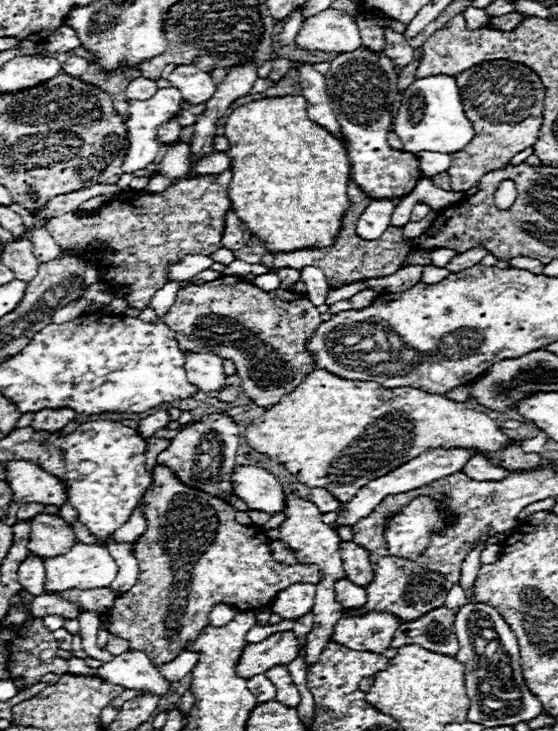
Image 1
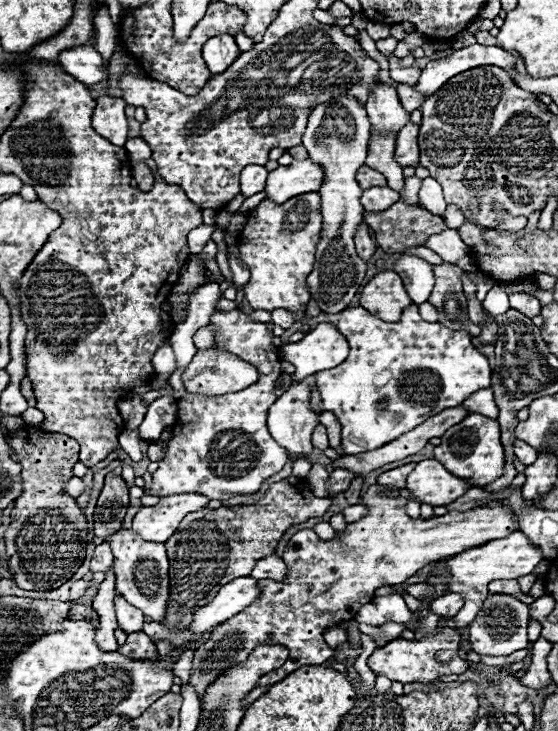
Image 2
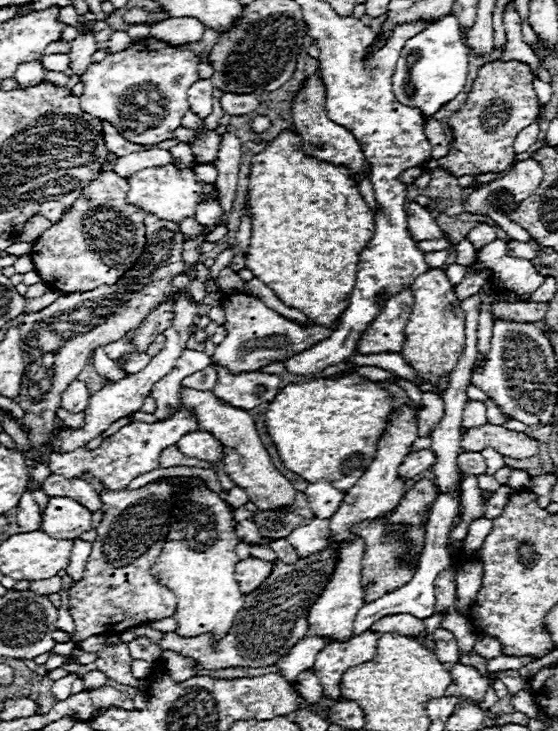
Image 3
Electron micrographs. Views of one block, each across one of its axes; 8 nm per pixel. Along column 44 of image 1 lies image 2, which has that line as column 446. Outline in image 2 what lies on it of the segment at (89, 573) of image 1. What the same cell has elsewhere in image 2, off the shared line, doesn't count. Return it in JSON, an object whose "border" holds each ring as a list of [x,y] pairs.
{"border":[[[512,532],[508,538],[490,540],[478,548],[470,548],[448,560],[440,560],[438,566],[444,566],[448,570],[448,582],[446,582],[448,592],[460,592],[460,596],[464,596],[464,606],[456,620],[458,630],[476,618],[476,612],[482,608],[488,596],[488,584],[492,580],[514,580],[518,576],[532,574],[532,570],[540,560],[542,560],[542,552],[534,548],[522,532]]]}

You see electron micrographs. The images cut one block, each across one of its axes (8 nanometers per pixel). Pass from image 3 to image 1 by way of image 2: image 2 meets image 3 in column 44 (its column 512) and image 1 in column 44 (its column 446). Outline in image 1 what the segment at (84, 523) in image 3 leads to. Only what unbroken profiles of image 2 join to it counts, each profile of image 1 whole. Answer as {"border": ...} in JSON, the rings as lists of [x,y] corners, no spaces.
{"border":[[[38,514],[30,520],[30,552],[40,558],[52,558],[66,554],[76,542],[72,526],[58,514]]]}

